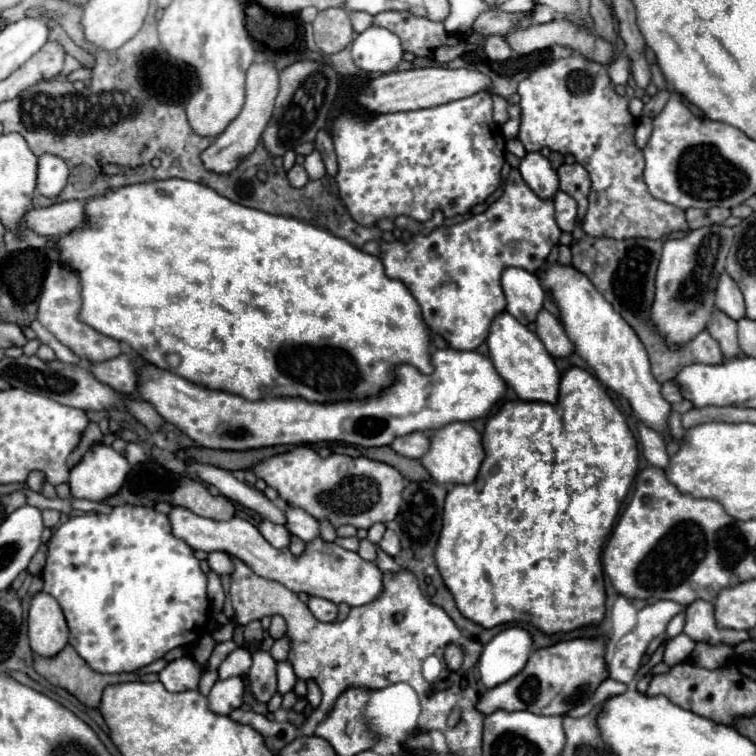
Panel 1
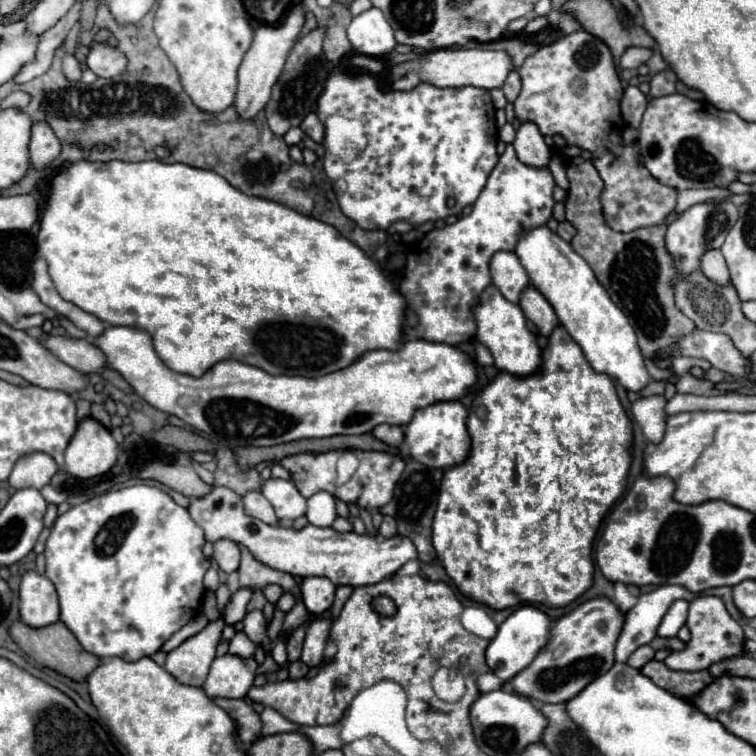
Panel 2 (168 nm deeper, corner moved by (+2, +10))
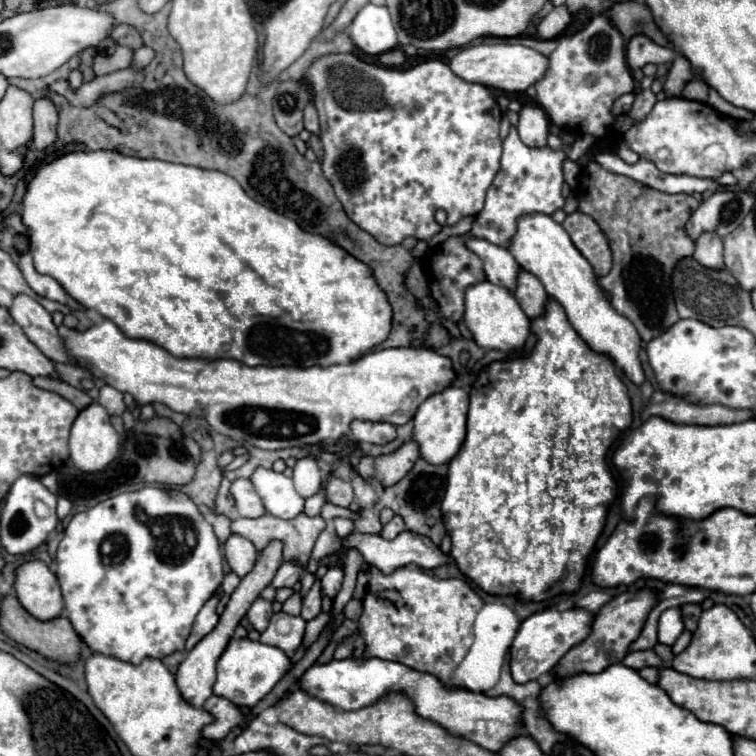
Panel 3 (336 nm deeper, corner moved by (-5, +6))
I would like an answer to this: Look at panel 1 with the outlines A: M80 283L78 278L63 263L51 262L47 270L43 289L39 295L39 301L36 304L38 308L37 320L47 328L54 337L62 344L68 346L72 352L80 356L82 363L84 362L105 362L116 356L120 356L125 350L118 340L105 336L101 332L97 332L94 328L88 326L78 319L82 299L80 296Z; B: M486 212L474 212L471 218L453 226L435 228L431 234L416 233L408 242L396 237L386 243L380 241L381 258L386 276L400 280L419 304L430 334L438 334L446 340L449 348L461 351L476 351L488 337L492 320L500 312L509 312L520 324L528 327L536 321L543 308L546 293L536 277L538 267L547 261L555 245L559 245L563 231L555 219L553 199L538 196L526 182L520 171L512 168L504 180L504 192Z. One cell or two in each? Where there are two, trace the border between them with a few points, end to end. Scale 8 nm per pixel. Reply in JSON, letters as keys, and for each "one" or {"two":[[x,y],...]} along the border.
{"A":"one","B":{"two":[[534,273],[516,266],[506,267],[501,272],[500,284],[504,292],[505,310]]}}

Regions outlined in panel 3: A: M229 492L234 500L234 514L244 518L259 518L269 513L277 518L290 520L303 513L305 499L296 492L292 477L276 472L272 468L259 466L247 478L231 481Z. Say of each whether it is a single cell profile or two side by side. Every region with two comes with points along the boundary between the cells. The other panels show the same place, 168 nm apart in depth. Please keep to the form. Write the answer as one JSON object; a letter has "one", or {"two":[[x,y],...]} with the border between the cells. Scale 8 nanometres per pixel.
{"A":{"two":[[248,478],[255,493],[262,501],[263,509],[266,512]]}}

